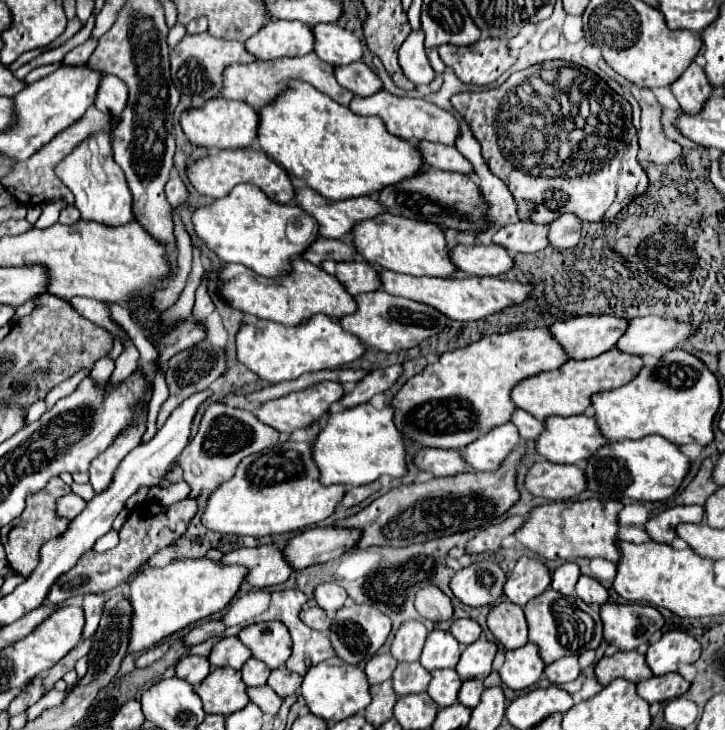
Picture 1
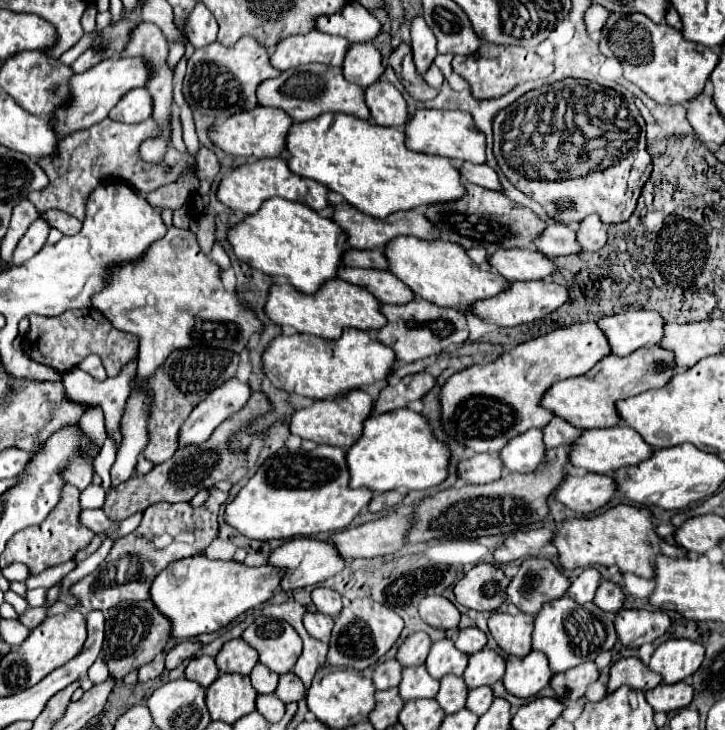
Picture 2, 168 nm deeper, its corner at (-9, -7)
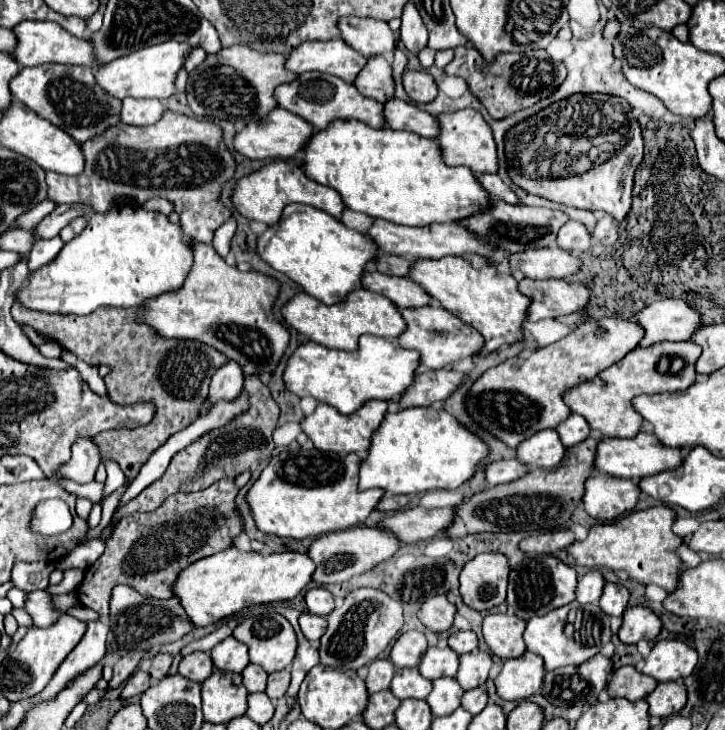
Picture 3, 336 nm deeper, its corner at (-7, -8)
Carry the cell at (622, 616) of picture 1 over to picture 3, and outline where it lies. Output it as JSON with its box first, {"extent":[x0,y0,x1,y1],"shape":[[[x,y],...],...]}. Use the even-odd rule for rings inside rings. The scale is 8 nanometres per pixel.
{"extent":[619,606,661,644],"shape":[[[633,606],[627,608],[623,614],[619,640],[625,644],[637,644],[639,640],[651,642],[659,636],[659,632],[661,632],[659,616],[645,606]]]}

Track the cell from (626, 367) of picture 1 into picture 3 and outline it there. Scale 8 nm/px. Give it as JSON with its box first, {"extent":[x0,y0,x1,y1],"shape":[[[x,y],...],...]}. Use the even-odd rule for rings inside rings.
{"extent":[565,342,701,438],"shape":[[[659,342],[647,348],[635,348],[591,382],[583,382],[567,390],[565,402],[605,438],[633,438],[635,434],[639,434],[643,418],[639,416],[639,412],[635,412],[631,400],[639,394],[687,390],[695,382],[695,362],[699,354],[701,350],[693,342]]]}

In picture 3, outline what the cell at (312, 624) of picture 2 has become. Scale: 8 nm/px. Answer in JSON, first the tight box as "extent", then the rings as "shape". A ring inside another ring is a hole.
{"extent":[299,612,327,640],"shape":[[[303,612],[303,614],[299,616],[299,628],[301,628],[301,632],[305,634],[307,640],[319,640],[319,638],[323,636],[323,630],[327,628],[327,622],[325,622],[325,618],[321,618],[321,616]]]}

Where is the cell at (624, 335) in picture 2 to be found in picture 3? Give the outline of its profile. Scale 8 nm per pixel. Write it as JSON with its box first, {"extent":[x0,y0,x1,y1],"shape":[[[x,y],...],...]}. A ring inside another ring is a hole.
{"extent":[635,298,701,346],"shape":[[[661,298],[643,308],[635,320],[645,328],[645,336],[639,346],[651,346],[665,340],[689,340],[701,322],[699,310],[683,298]]]}

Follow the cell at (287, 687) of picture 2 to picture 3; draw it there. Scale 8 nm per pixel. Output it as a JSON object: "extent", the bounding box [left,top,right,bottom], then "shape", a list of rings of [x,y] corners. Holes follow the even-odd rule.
{"extent":[267,670,291,702],"shape":[[[281,670],[281,672],[273,672],[269,674],[269,682],[267,682],[267,696],[275,702],[279,698],[285,696],[287,688],[289,688],[289,680],[291,680],[291,674],[289,670]]]}

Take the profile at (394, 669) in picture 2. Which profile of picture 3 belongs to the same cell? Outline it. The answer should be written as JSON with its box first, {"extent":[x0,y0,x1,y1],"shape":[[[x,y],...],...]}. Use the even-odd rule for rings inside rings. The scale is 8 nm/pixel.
{"extent":[365,658,395,694],"shape":[[[389,658],[373,660],[369,664],[369,674],[365,678],[365,684],[367,684],[369,694],[381,692],[381,690],[389,690],[389,684],[393,680],[393,674],[395,674],[395,666],[393,666],[393,662]]]}

